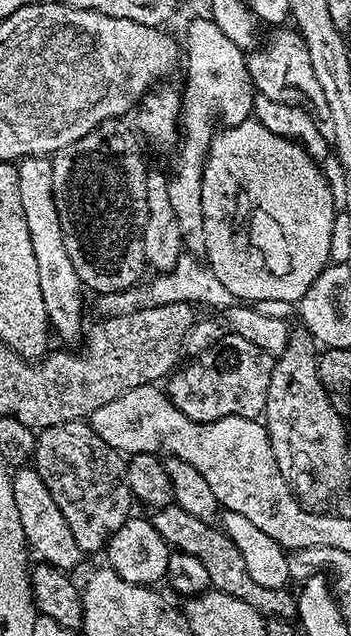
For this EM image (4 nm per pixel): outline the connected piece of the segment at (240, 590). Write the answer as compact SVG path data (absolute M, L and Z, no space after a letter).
M176 503L168 505L165 509L156 510L151 520L155 531L163 535L170 550L193 555L203 563L204 567L207 567L212 588L218 589L220 593L231 595L235 599L243 599L252 609L256 609L258 613L269 619L293 619L298 616L298 598L293 593L289 594L288 588L272 589L255 583L245 570L239 547L216 524L183 511Z

